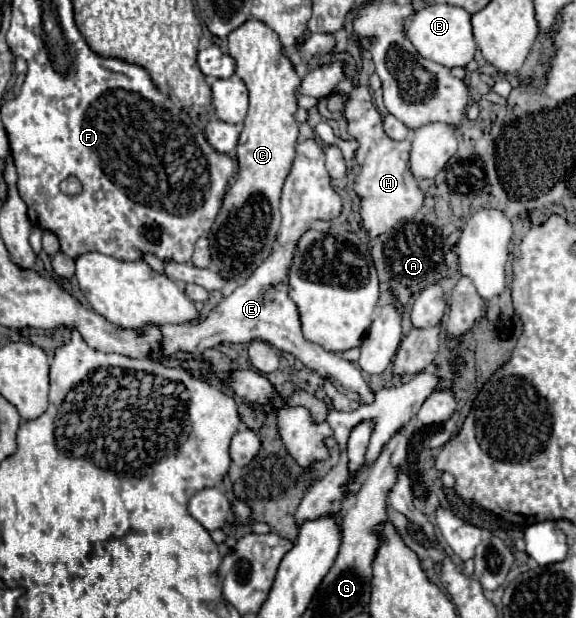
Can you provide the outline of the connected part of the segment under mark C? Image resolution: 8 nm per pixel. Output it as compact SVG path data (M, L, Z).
M247 20L237 30L233 30L229 34L227 52L237 62L235 74L245 82L249 90L249 112L247 112L245 126L237 142L239 176L223 200L223 206L217 214L209 240L211 240L211 252L213 252L213 266L217 266L217 272L227 280L231 278L243 280L271 254L275 234L281 222L279 196L281 196L283 180L287 178L287 172L291 170L291 160L295 158L295 142L297 142L295 110L297 110L297 90L301 86L301 76L295 72L293 64L287 60L283 46L279 42L279 36L261 20Z

